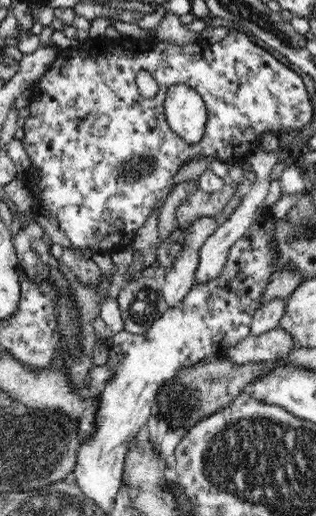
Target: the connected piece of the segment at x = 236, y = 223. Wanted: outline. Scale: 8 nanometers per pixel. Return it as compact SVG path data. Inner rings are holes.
M260 150L253 151L246 158L251 164L251 169L255 171L255 181L250 191L242 197L240 204L233 210L233 212L227 217L226 221L223 223L218 223L218 226L215 228L215 231L212 234L209 234L209 237L206 237L206 240L203 242L203 245L199 250L199 265L197 271L195 272L195 281L194 284L207 284L213 277L217 277L223 269L223 265L227 263L227 255L231 246L239 239L243 237L243 233L251 227L254 223L258 221L261 215L266 209L265 197L269 191L269 184L271 182L271 169L273 165L279 163L279 153L266 153Z

